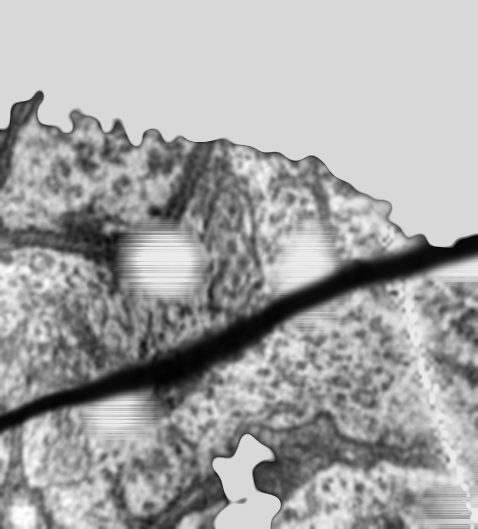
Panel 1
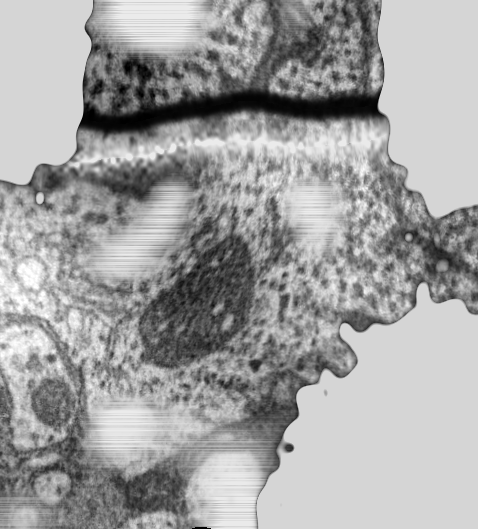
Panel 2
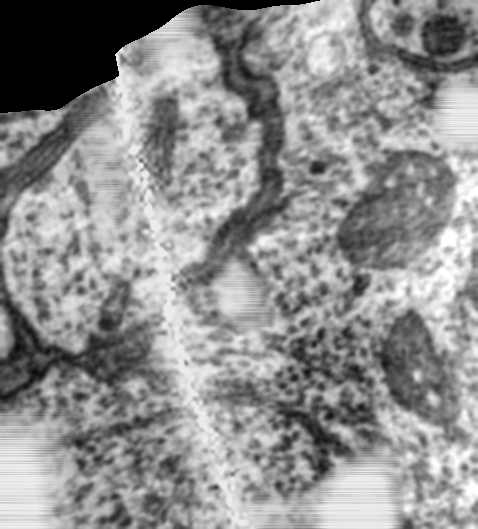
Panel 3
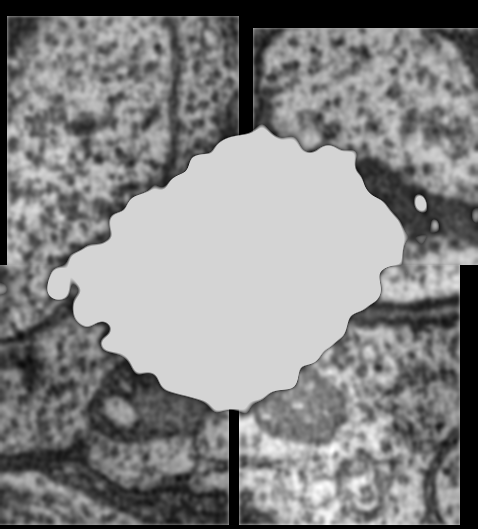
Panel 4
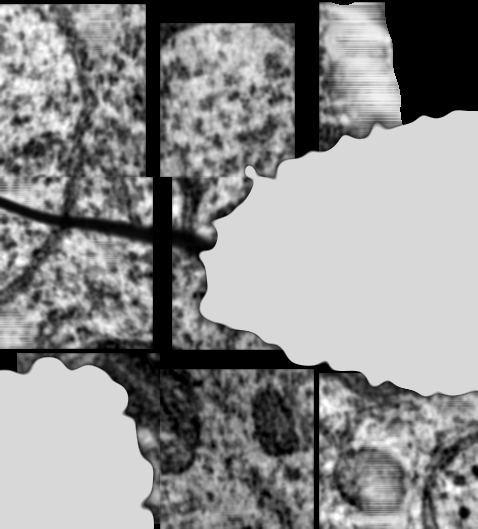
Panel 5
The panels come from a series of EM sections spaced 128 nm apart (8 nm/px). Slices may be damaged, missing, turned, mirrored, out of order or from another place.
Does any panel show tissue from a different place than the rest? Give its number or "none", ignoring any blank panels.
none

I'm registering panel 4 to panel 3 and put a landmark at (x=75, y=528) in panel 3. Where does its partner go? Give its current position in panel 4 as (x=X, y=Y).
(x=97, y=48)

